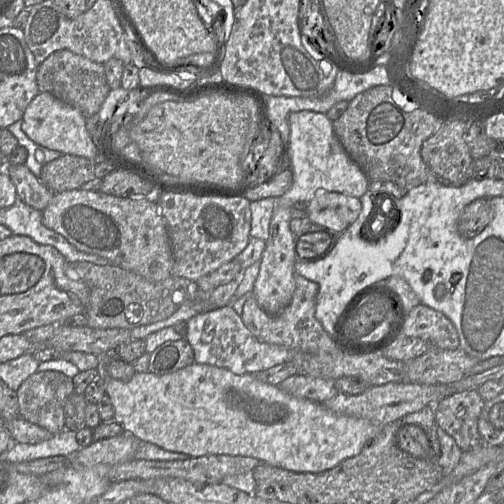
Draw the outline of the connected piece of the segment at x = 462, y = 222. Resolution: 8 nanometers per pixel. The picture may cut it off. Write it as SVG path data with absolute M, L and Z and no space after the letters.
M476 199L466 205L458 218L459 234L470 239L480 234L491 222L493 211L489 199Z

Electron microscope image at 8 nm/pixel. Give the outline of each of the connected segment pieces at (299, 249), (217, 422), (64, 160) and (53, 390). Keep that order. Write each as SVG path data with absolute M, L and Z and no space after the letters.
M309 223L300 232L295 233L297 261L309 262L324 257L336 245L338 236L333 230Z
M193 363L176 372L157 375L149 371L135 373L129 381L121 381L113 378L105 378L105 391L110 397L114 407L114 420L119 423L124 431L133 434L142 441L149 442L171 452L187 454L190 457L201 457L206 455L232 455L247 456L258 459L275 467L293 472L321 473L337 466L347 458L353 457L379 433L382 426L367 419L337 414L329 410L324 403L317 403L311 400L299 399L282 391L278 386L262 382L253 374L236 375L230 370L214 365Z
M62 154L45 164L38 178L53 193L76 190L95 178L94 164L85 157Z
M37 371L16 392L20 417L52 435L65 429L65 403L74 393L71 378L58 371Z

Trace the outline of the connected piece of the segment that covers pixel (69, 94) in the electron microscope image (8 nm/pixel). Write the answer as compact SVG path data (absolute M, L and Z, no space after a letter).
M59 50L49 55L37 68L36 81L40 92L48 92L63 102L77 108L85 117L99 112L111 90L104 65L69 50Z

